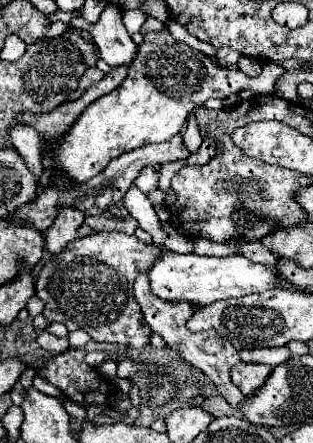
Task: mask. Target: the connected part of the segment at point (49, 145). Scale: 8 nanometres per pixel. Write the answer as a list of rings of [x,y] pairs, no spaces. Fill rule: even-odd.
[[[165,28],[161,34],[145,34],[135,60],[129,64],[127,78],[113,92],[89,104],[59,140],[41,142],[43,174],[37,180],[37,192],[53,186],[55,172],[65,174],[73,184],[87,182],[105,170],[113,158],[133,148],[173,138],[187,122],[191,110],[209,98],[225,98],[243,88],[251,88],[257,94],[273,94],[275,80],[285,72],[283,66],[265,62],[261,76],[249,78],[241,70],[221,68],[205,54],[201,56],[197,50],[175,42],[171,34],[165,34]]]

